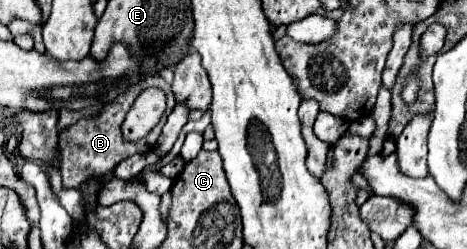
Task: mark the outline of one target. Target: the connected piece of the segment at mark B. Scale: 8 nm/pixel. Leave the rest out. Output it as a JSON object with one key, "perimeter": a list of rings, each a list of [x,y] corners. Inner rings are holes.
{"perimeter":[[[144,75],[142,81],[130,85],[122,95],[118,95],[118,99],[114,99],[112,103],[108,103],[98,117],[94,119],[82,119],[78,121],[76,125],[72,125],[70,129],[66,131],[60,131],[60,173],[62,177],[62,183],[65,188],[79,188],[80,184],[84,182],[92,175],[104,175],[106,171],[112,171],[120,161],[128,159],[130,155],[134,153],[148,153],[152,147],[146,143],[146,139],[140,139],[140,141],[124,141],[122,137],[122,121],[126,117],[126,113],[130,111],[134,99],[140,95],[142,89],[146,87],[160,87],[164,93],[166,93],[166,111],[158,123],[158,127],[154,127],[150,131],[152,137],[158,137],[160,135],[160,129],[164,127],[168,115],[172,113],[176,101],[174,101],[174,93],[170,89],[170,85],[160,77],[160,75]]]}

